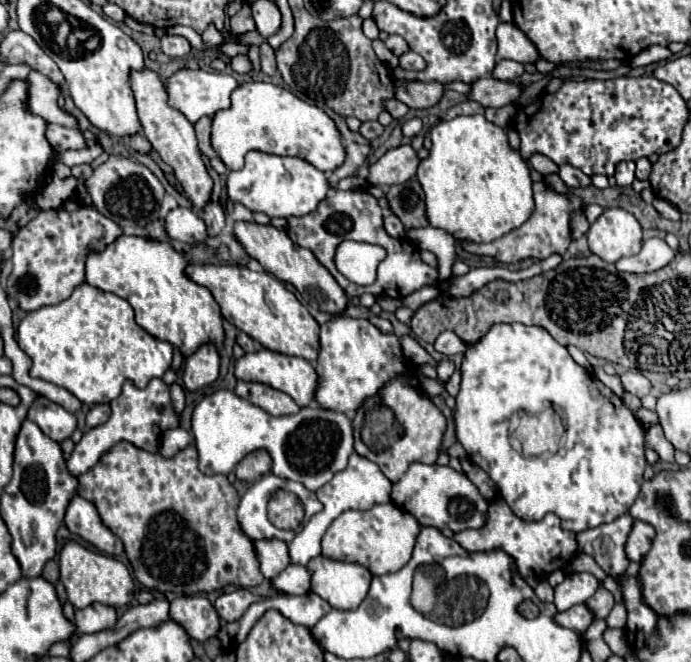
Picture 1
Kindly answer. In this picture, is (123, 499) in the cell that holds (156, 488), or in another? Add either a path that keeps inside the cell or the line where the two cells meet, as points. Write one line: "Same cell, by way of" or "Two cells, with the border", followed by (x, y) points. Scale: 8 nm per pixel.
Same cell, by way of (147, 493)

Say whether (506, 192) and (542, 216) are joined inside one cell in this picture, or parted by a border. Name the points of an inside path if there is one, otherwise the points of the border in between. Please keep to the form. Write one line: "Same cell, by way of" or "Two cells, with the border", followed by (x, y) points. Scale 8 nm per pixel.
Two cells, with the border (502, 237), (513, 231), (513, 229), (521, 227), (533, 214), (535, 200), (532, 186), (534, 183)

